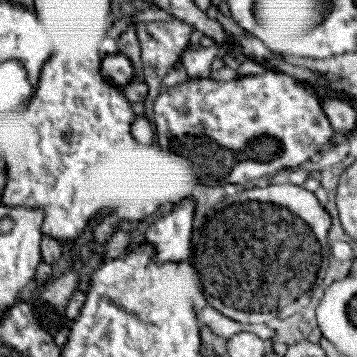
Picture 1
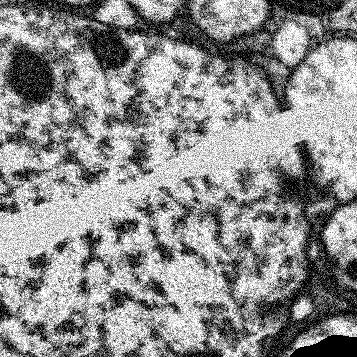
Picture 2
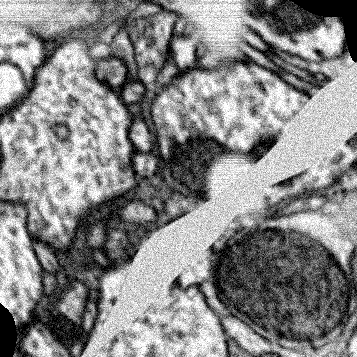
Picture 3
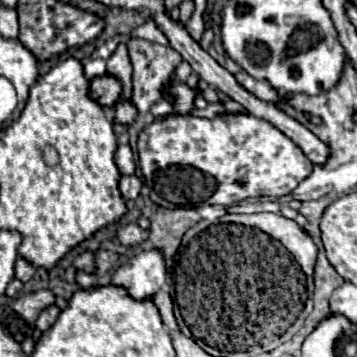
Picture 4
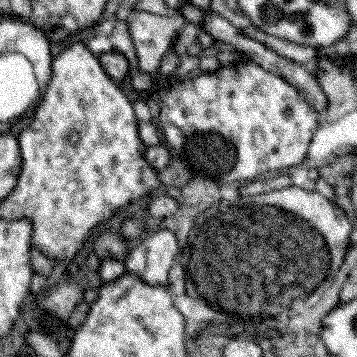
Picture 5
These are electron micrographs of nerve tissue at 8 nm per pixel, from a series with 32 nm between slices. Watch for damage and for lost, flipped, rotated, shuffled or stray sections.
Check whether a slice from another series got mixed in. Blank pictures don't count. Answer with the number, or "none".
2

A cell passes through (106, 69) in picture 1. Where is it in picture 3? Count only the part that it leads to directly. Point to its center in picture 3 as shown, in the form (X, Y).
(112, 72)

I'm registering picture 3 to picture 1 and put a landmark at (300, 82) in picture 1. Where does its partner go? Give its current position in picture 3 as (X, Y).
(293, 79)

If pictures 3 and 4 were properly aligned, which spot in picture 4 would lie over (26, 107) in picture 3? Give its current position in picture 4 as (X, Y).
(16, 128)

